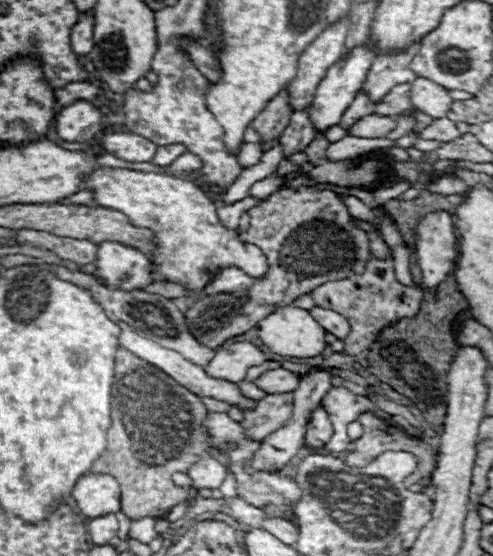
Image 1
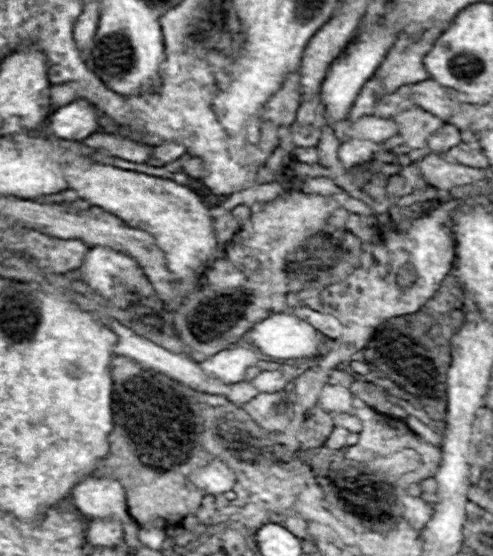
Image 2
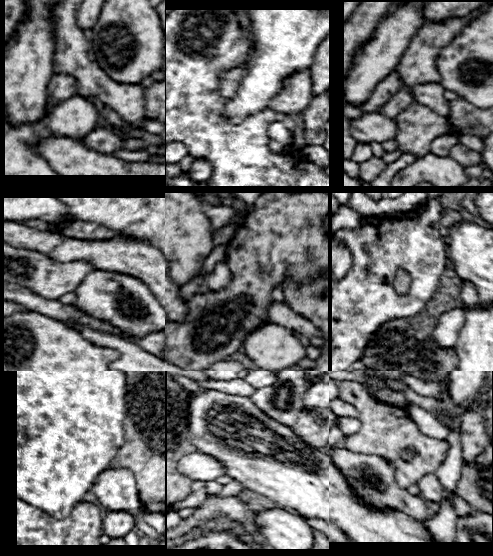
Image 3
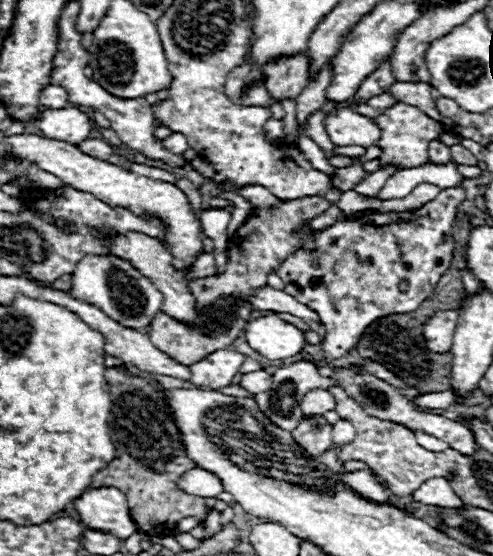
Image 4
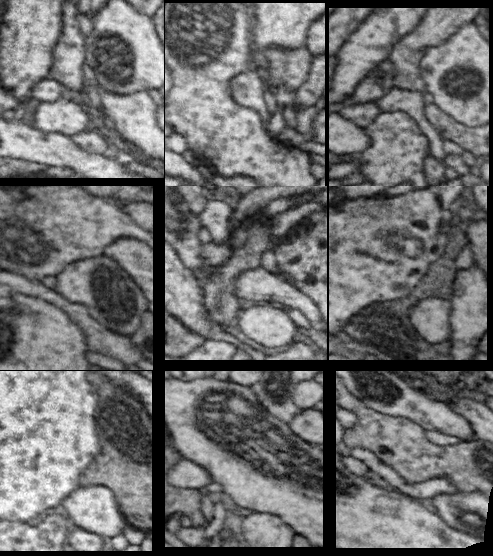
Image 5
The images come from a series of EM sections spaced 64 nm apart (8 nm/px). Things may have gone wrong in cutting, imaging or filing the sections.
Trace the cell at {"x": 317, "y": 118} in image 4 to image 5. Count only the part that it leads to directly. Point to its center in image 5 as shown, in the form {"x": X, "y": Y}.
{"x": 304, "y": 115}

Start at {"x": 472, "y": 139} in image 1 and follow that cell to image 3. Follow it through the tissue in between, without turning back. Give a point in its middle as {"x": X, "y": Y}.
{"x": 469, "y": 159}

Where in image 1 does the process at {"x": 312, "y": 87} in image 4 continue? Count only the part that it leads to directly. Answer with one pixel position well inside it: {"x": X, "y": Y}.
{"x": 299, "y": 135}

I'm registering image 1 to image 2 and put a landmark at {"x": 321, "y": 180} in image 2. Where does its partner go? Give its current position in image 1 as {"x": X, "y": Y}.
{"x": 310, "y": 178}

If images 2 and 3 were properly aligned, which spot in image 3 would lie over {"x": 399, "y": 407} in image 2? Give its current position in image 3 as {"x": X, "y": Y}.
{"x": 401, "y": 393}

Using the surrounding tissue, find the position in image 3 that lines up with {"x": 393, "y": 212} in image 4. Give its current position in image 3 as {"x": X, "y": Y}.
{"x": 388, "y": 213}

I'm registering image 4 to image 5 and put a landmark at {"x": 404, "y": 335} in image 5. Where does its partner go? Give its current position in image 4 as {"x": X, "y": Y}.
{"x": 410, "y": 346}

